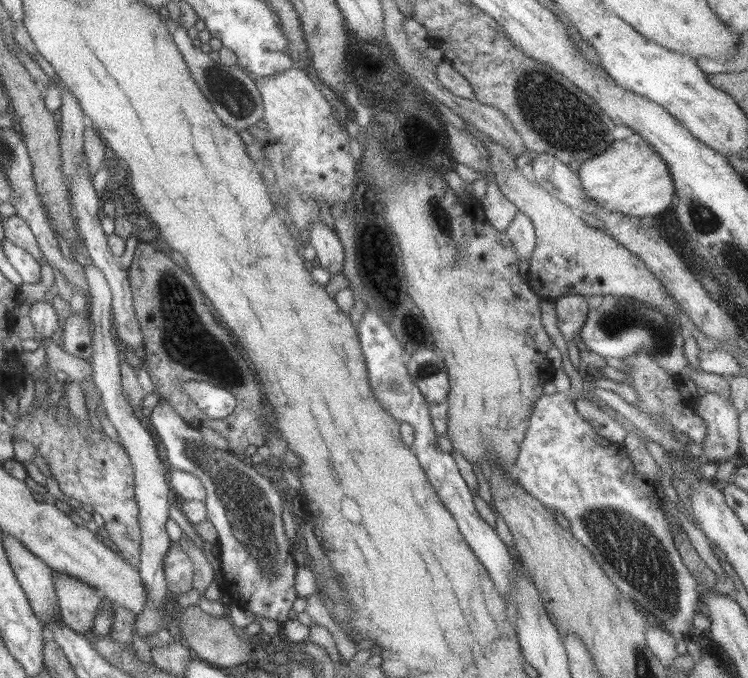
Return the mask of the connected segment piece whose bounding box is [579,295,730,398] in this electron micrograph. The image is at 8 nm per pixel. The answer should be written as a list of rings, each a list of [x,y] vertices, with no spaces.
[[[613,295],[604,297],[600,306],[588,310],[586,323],[579,331],[580,339],[586,345],[586,351],[595,352],[603,358],[612,357],[620,360],[632,354],[638,354],[638,352],[646,352],[652,356],[652,360],[659,362],[671,375],[680,375],[684,379],[692,377],[691,379],[698,387],[729,398],[730,377],[704,373],[701,370],[692,371],[684,356],[685,339],[680,325],[668,321],[664,313],[660,313],[658,309],[646,303],[641,304],[638,299]]]

